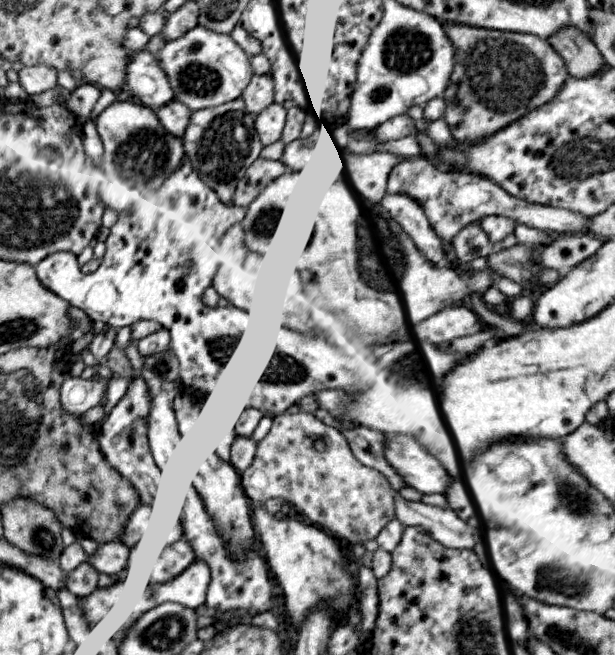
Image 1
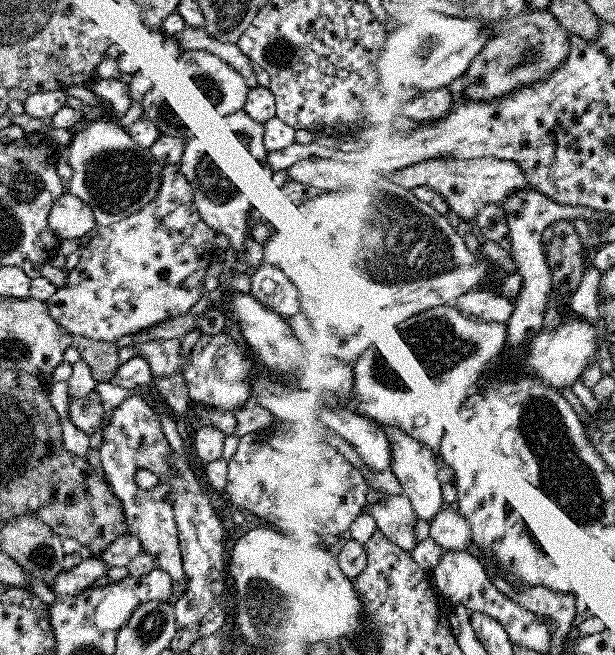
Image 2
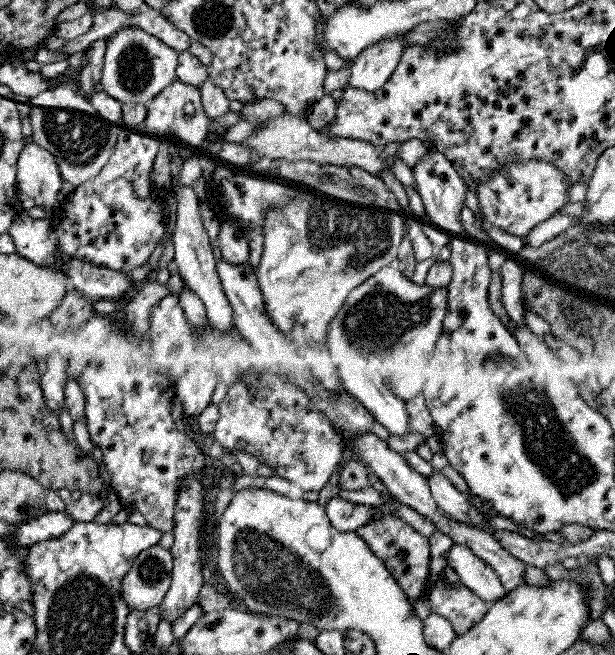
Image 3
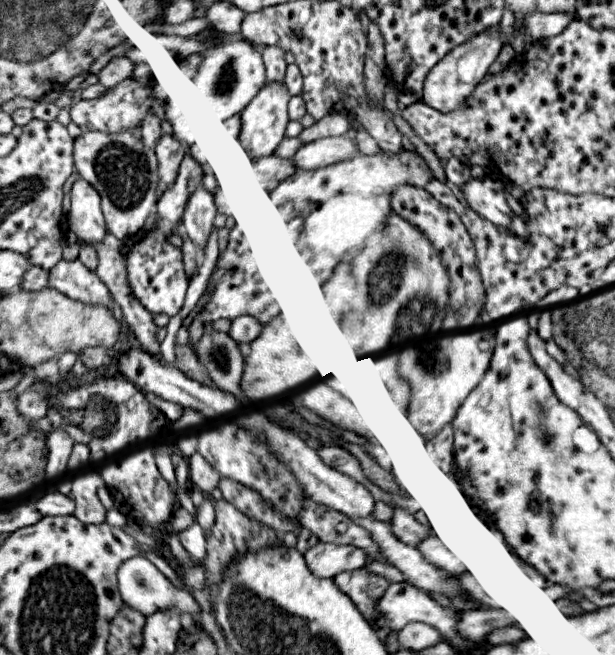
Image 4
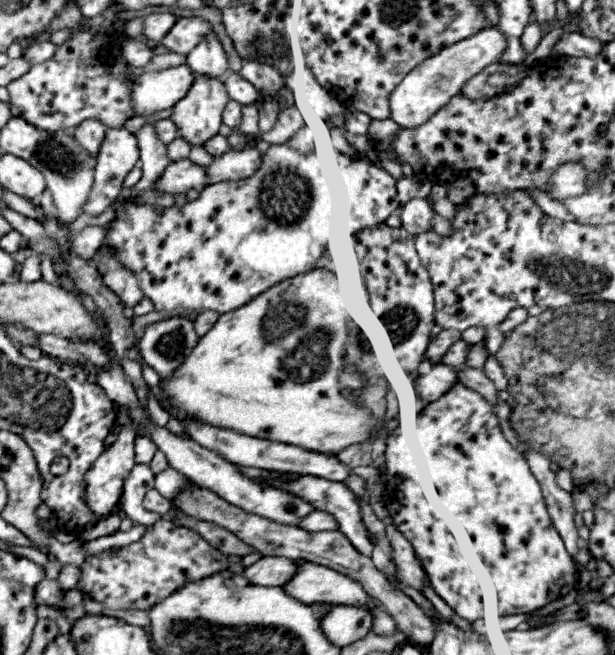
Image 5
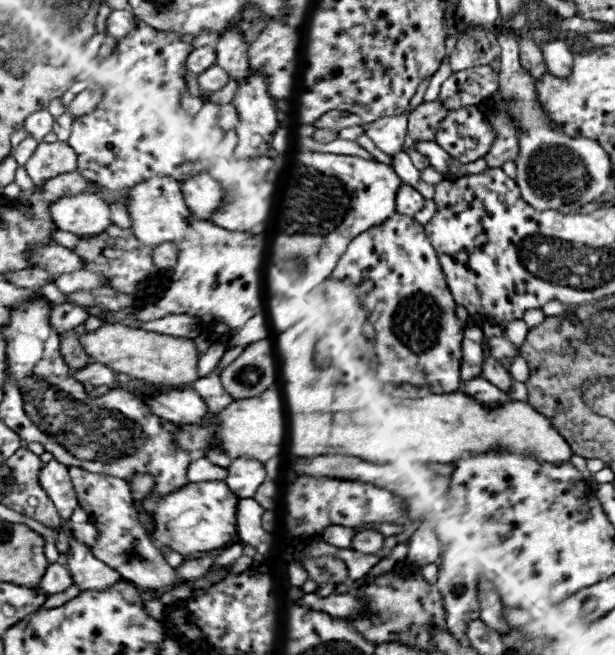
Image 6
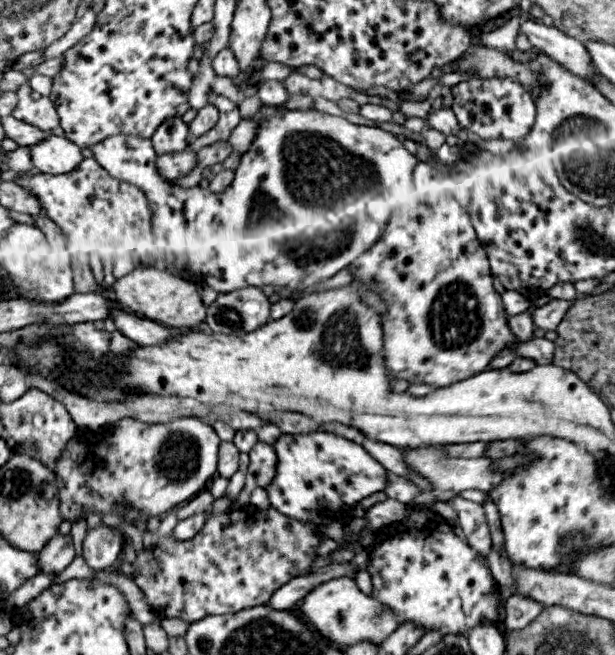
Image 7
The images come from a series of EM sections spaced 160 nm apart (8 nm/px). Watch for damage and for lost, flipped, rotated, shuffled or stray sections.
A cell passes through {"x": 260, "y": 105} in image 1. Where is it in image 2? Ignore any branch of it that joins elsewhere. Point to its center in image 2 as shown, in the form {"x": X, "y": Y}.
{"x": 259, "y": 106}

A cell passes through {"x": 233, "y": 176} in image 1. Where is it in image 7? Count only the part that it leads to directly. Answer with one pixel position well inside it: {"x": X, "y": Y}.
{"x": 251, "y": 15}

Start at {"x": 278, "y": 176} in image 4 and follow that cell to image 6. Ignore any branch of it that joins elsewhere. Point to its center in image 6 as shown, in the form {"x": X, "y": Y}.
{"x": 241, "y": 215}

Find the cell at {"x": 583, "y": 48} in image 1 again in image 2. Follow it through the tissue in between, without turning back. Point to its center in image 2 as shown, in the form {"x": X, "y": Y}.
{"x": 568, "y": 7}

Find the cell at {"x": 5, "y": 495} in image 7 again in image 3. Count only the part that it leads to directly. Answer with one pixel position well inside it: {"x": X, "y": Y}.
{"x": 15, "y": 498}

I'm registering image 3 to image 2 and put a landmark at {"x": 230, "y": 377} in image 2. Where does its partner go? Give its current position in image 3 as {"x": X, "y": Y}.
{"x": 201, "y": 316}

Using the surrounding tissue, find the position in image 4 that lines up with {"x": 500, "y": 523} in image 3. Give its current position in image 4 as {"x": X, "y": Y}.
{"x": 528, "y": 564}

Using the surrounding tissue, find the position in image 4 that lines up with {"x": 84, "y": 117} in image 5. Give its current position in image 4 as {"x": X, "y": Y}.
{"x": 142, "y": 131}

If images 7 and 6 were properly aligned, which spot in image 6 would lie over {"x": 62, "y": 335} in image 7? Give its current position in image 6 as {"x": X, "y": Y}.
{"x": 46, "y": 401}

